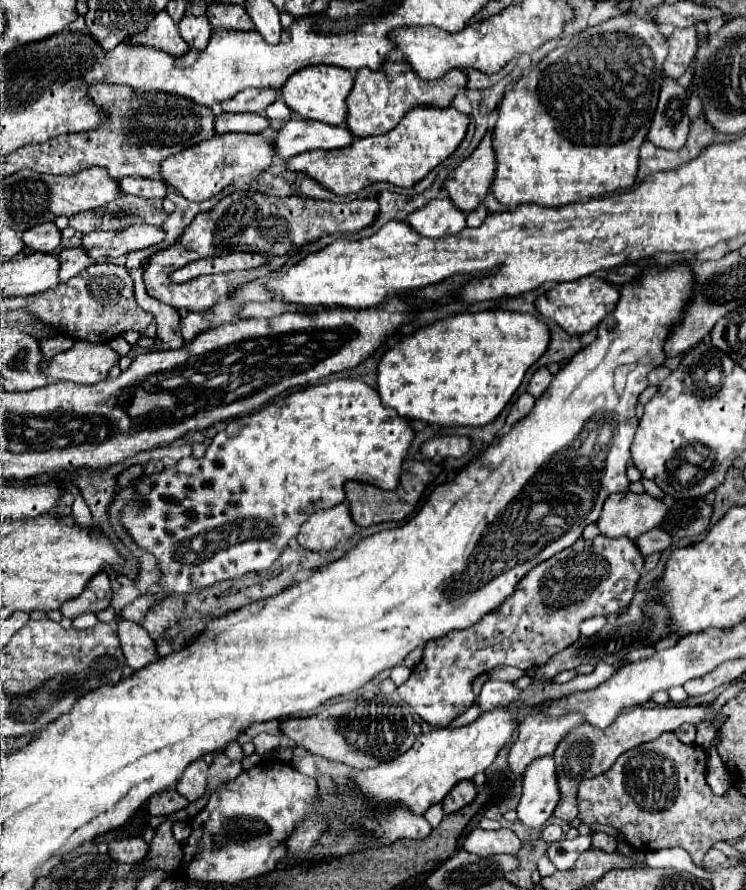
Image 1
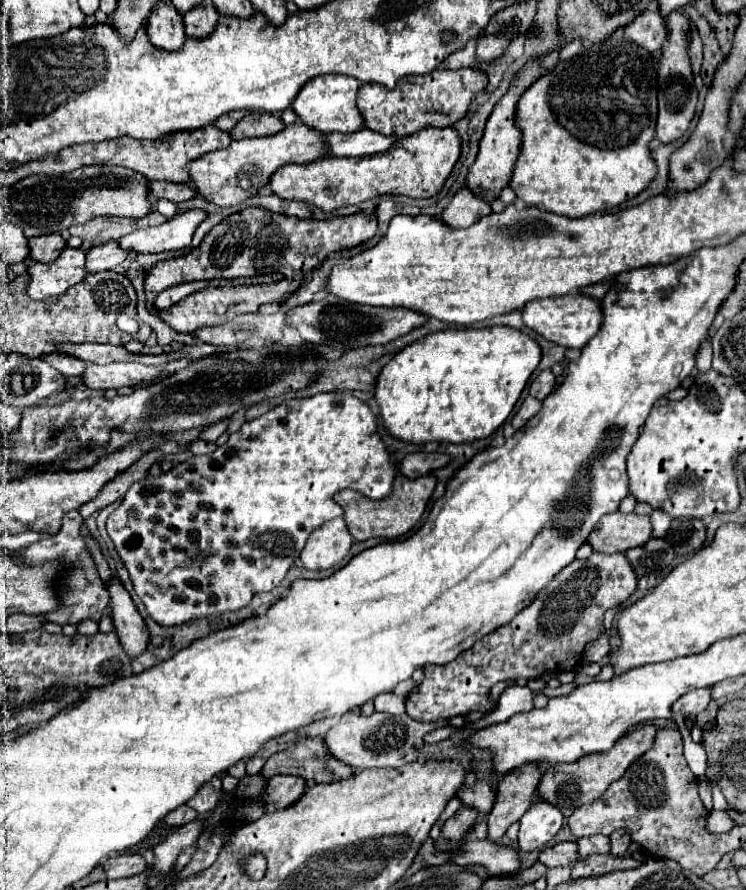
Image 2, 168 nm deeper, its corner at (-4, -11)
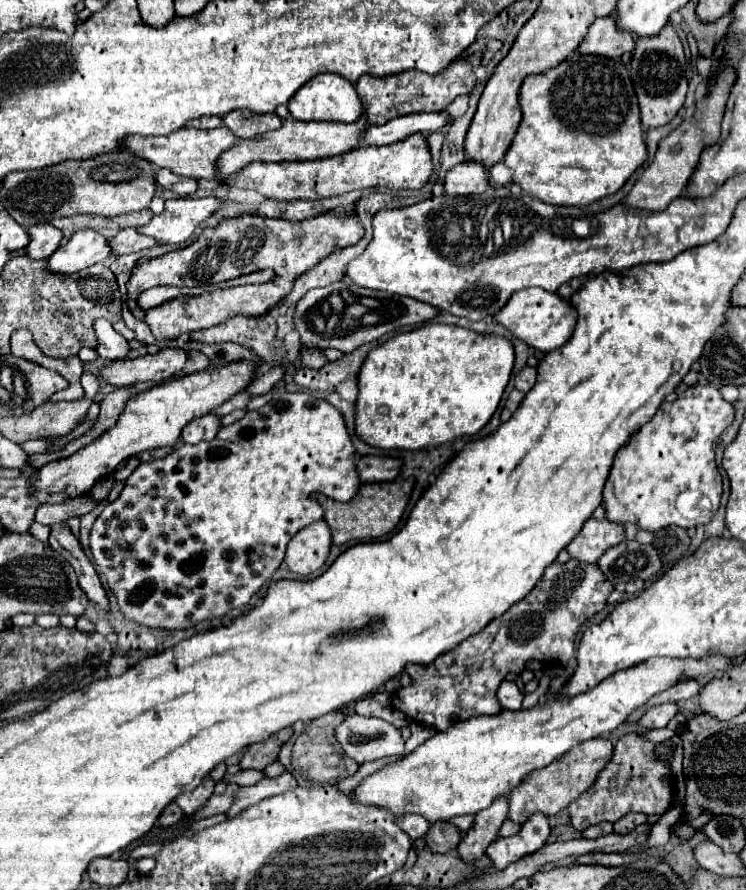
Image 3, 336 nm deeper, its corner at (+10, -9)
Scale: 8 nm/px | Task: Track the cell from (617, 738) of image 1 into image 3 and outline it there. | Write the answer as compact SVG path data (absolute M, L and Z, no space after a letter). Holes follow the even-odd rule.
M604 738L586 740L578 746L574 746L572 750L568 750L568 754L560 756L546 768L540 768L540 772L534 772L532 776L528 776L528 780L522 780L522 784L510 792L508 818L518 824L524 824L534 812L542 812L546 816L558 814L560 810L564 810L570 802L574 802L582 792L586 792L594 784L600 770L610 762L612 752L614 752L614 744Z

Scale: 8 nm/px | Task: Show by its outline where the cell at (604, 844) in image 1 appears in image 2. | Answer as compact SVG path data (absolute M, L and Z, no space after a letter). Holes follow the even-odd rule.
M616 830L612 836L610 836L610 854L612 856L624 856L626 854L626 848L630 844L630 836L626 834L626 830Z

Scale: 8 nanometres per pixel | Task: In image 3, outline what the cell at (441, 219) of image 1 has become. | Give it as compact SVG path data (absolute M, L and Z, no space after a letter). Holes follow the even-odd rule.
M464 160L450 168L444 178L444 192L448 194L478 194L490 184L490 168L476 160Z

